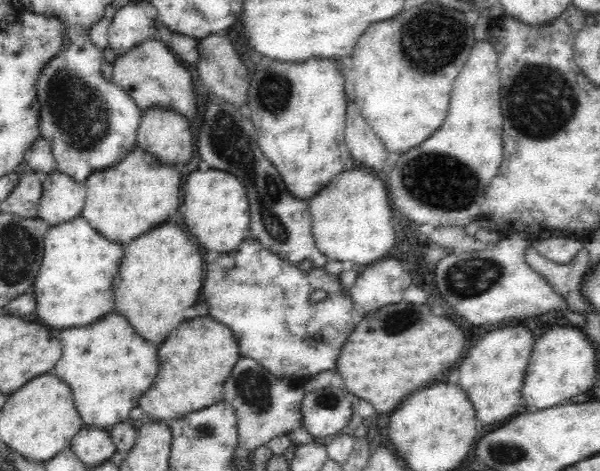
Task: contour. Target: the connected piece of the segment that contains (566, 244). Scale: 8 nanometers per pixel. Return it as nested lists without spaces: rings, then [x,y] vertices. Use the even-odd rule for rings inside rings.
[[[559,236],[541,237],[539,240],[531,241],[530,245],[541,256],[557,264],[567,264],[584,247],[584,240]]]

